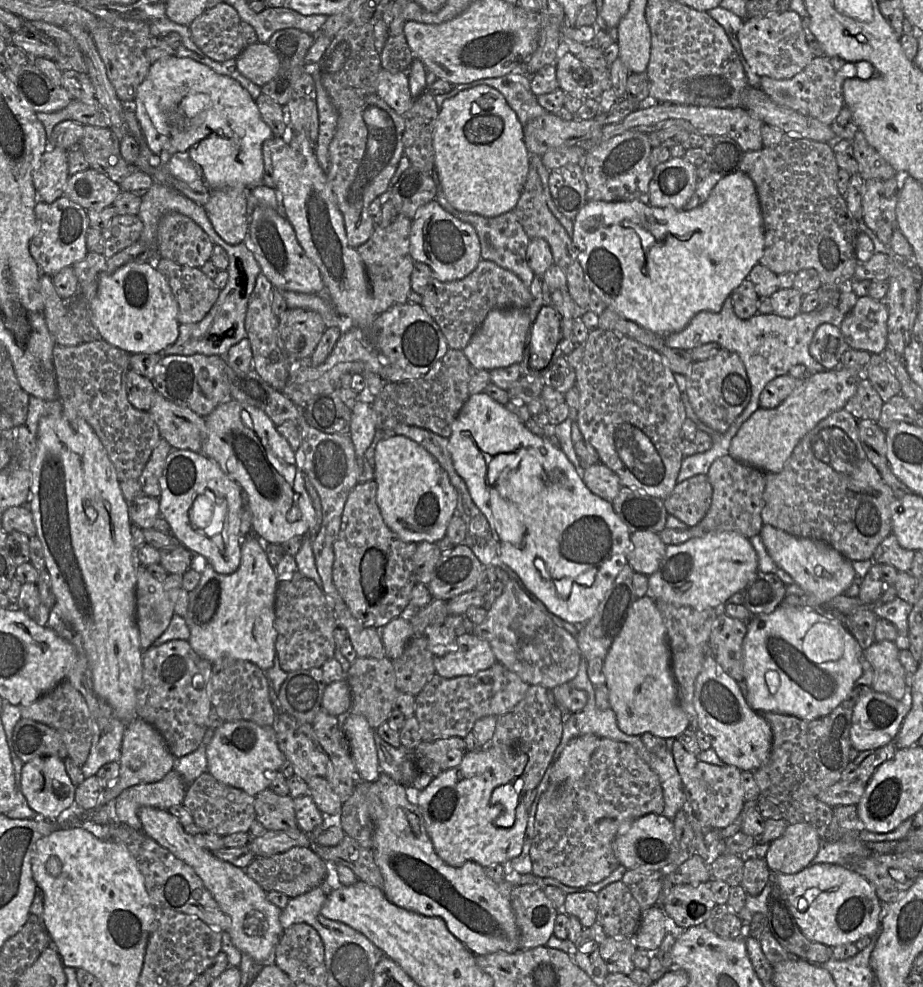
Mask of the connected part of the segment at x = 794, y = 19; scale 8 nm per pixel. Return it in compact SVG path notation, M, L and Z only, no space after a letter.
M791 10L745 19L737 38L748 65L761 77L790 79L800 73L815 57L806 40L802 17Z

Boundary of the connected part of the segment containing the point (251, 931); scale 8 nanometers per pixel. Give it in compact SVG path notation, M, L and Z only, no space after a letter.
M142 806L138 810L142 831L174 856L191 866L211 892L221 910L230 916L231 926L227 930L233 945L248 954L255 962L264 966L274 964L276 947L284 933L280 924L282 909L272 904L267 892L255 882L243 868L215 857L211 851L200 847L187 834L178 819L168 810Z

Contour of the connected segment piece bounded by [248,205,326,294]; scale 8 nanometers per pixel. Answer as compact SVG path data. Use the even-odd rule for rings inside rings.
M258 205L248 220L250 250L261 267L261 272L270 280L275 289L308 294L322 294L325 284L315 263L305 254L295 231L286 217L274 209Z

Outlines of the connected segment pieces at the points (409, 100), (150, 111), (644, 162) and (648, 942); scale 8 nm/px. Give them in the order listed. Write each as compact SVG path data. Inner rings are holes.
M383 68L377 77L376 94L399 115L404 115L411 108L414 100L410 92L407 72L392 73Z
M167 55L151 64L146 78L139 85L135 97L135 115L146 137L149 149L155 154L161 165L167 166L169 172L175 178L189 184L201 183L211 191L231 186L253 188L258 185L263 185L264 164L262 145L264 141L272 138L274 134L271 128L262 119L255 100L251 97L250 93L231 77L218 74L213 69L191 58Z
M627 131L588 151L582 167L588 201L639 200L649 203L649 183L654 174L654 168L650 163L652 148L648 134Z
M654 905L642 912L634 943L637 948L655 952L667 932L668 917L661 907Z

